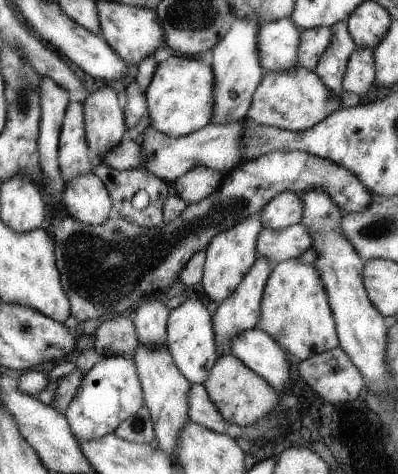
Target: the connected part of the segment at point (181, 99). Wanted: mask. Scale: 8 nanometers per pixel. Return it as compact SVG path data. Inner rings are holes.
M169 56L159 61L143 91L149 126L165 136L180 137L209 124L213 85L210 66L199 64L196 57Z

